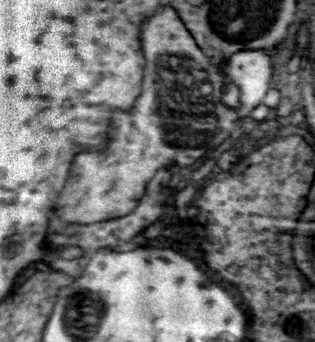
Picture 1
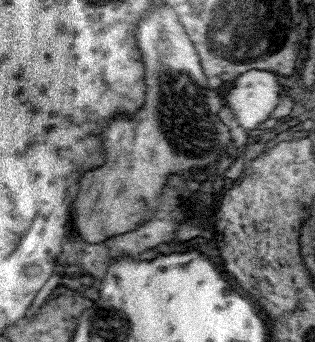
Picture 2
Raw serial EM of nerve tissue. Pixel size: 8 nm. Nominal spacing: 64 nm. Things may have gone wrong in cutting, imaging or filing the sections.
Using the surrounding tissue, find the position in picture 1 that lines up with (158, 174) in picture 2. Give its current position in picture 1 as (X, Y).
(149, 158)

